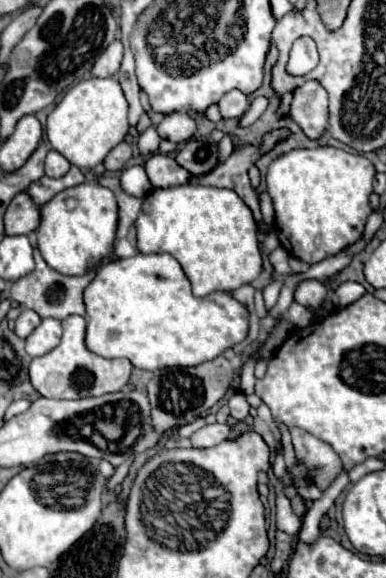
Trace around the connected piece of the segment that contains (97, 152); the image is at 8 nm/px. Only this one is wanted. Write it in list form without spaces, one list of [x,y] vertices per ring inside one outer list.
[[[87,78],[69,88],[63,100],[47,116],[47,138],[53,150],[61,152],[77,168],[93,168],[105,160],[111,148],[123,142],[129,132],[127,100],[115,78]]]

